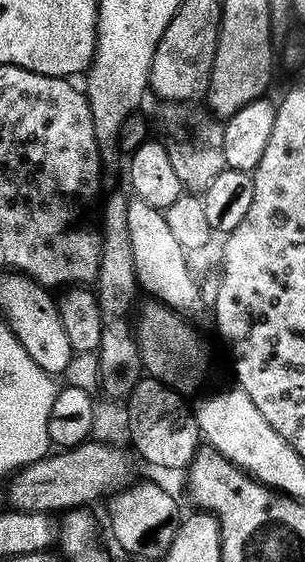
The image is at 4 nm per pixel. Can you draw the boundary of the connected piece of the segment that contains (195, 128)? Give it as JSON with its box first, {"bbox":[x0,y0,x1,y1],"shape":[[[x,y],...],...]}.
{"bbox":[159,103,226,195],"shape":[[[168,103],[162,108],[159,113],[161,139],[174,166],[175,175],[188,194],[203,195],[215,177],[226,168],[224,126],[204,106],[195,103]]]}

